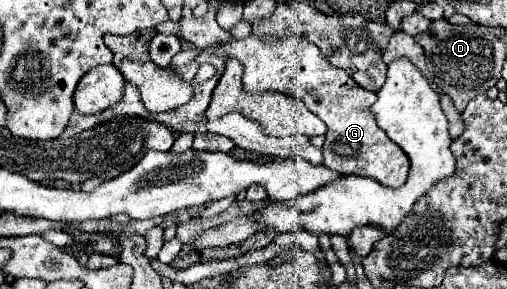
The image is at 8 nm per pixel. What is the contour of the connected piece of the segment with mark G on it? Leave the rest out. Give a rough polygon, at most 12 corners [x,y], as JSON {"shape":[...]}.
{"shape":[[302,37],[214,49],[242,87],[300,99],[328,131],[324,165],[386,187],[406,153],[370,113],[376,93]]}

